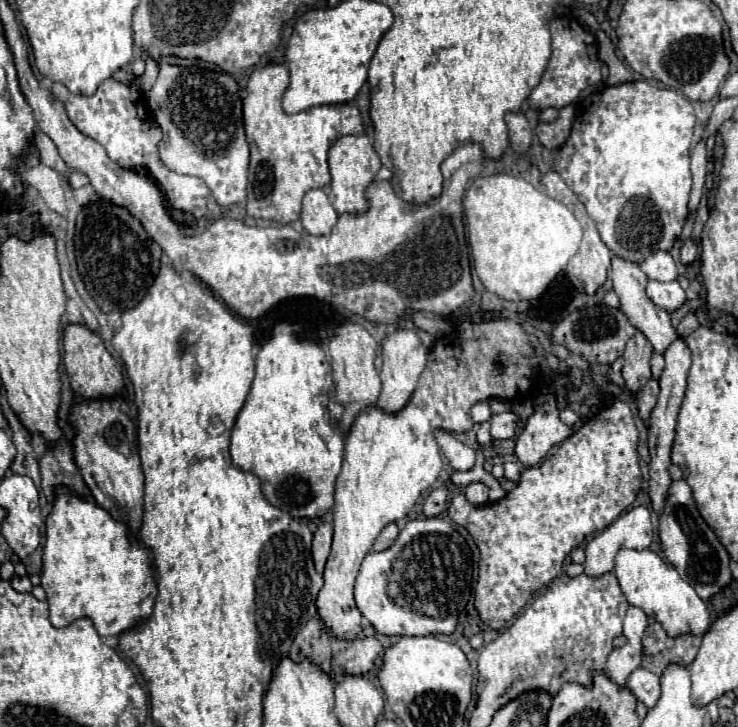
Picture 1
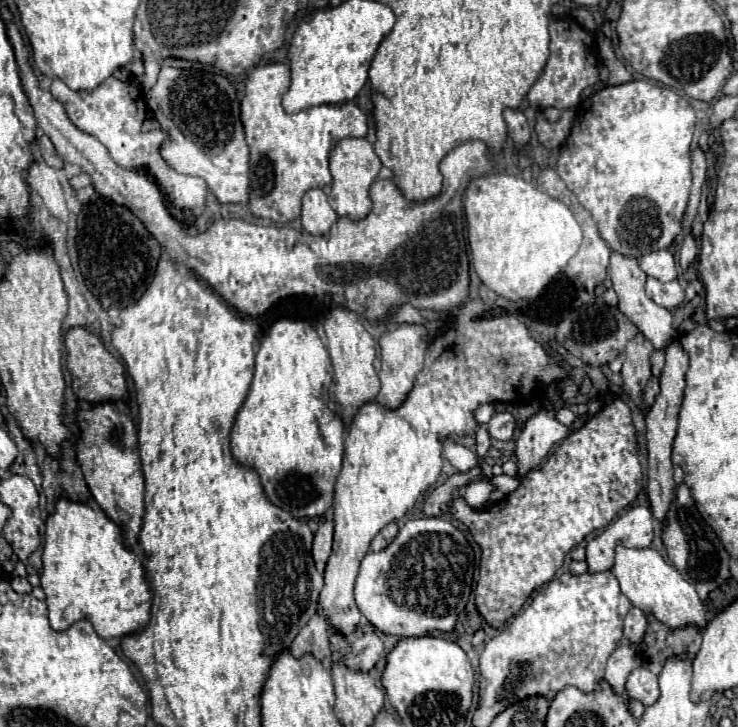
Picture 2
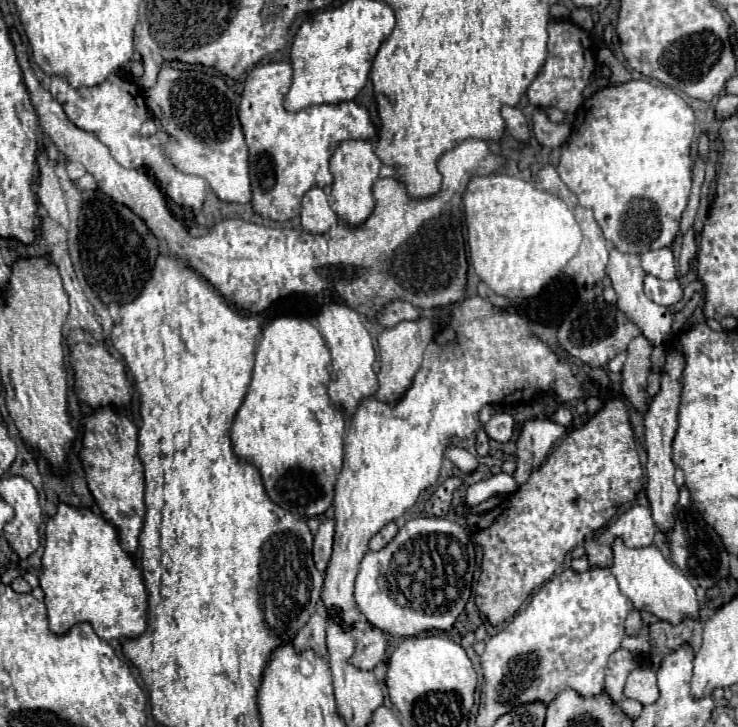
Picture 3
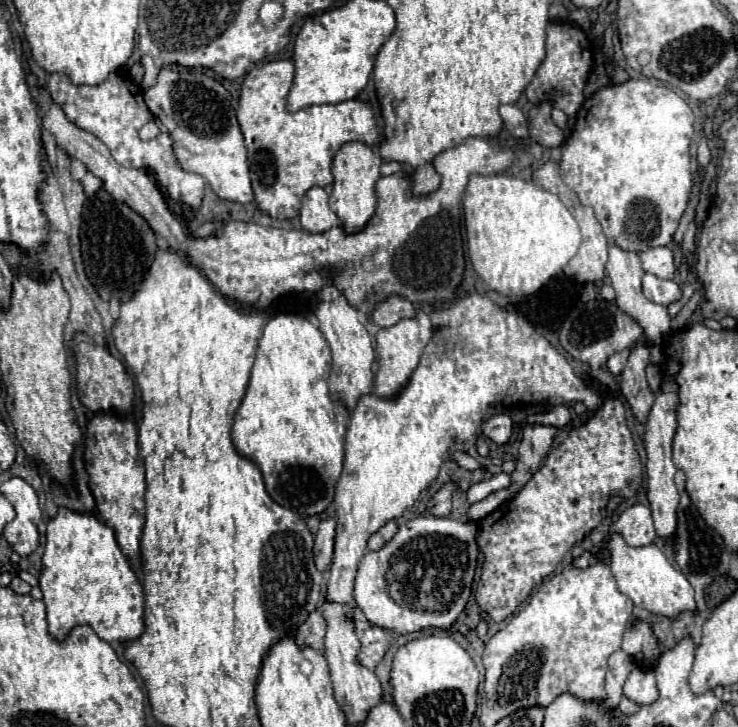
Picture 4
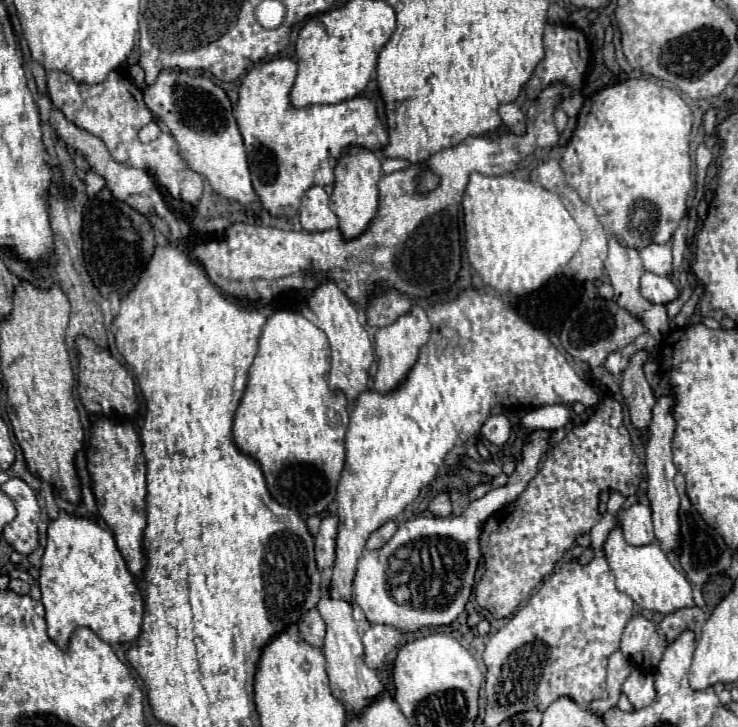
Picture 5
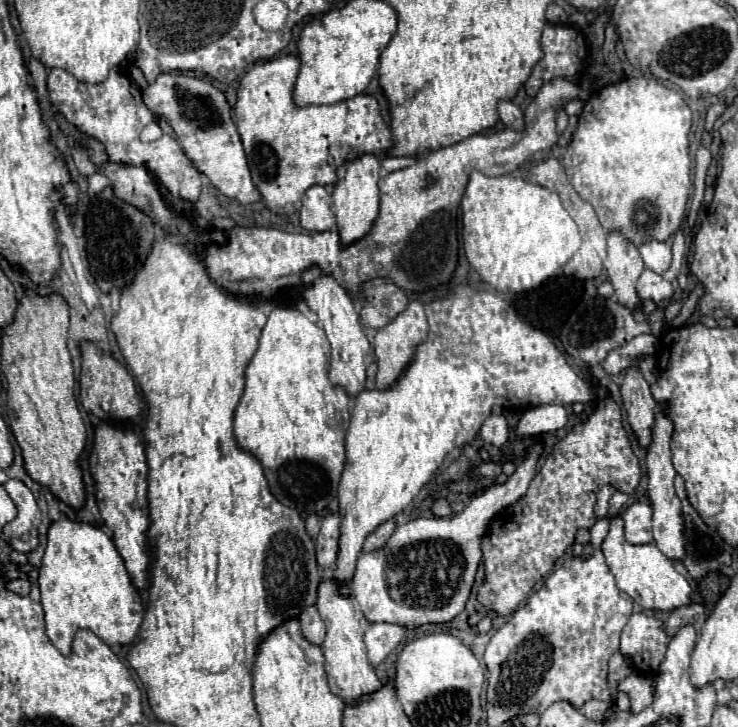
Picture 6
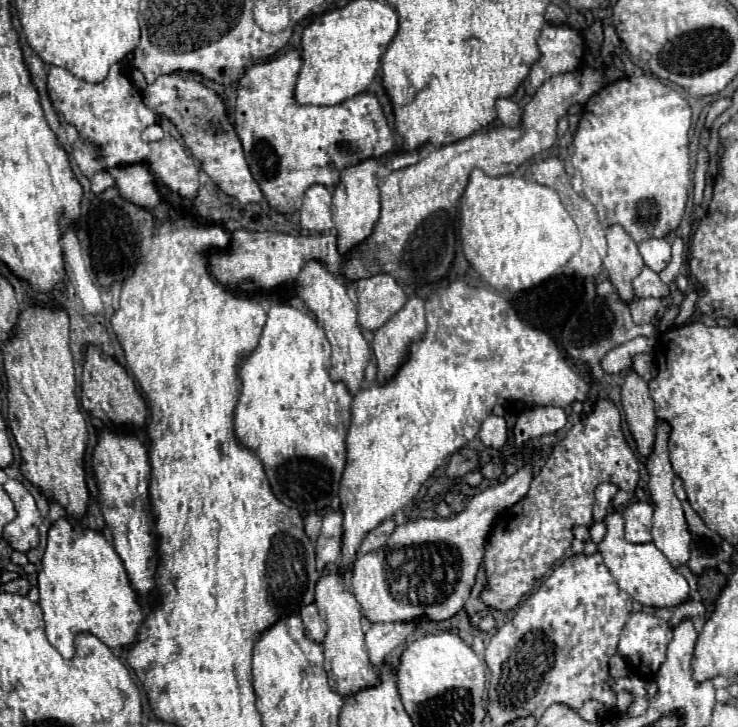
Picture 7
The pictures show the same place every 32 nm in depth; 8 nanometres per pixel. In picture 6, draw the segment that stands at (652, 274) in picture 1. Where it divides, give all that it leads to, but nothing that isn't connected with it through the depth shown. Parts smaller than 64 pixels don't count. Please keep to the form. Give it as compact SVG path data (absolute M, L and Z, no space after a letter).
M650 240L650 242L644 242L638 250L640 250L640 256L644 260L644 266L654 270L656 274L662 274L670 266L670 260L672 260L670 242Z

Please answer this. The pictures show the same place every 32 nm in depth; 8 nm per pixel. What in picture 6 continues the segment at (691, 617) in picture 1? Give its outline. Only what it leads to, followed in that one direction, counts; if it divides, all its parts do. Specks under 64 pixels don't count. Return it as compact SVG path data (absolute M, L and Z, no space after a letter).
M620 516L610 518L610 532L602 542L602 552L606 556L606 564L608 564L610 572L616 578L616 586L622 592L626 592L642 608L674 610L678 606L692 602L690 600L692 588L690 588L688 580L680 572L676 572L674 564L654 546L654 542L634 546L624 540L624 524L622 524Z

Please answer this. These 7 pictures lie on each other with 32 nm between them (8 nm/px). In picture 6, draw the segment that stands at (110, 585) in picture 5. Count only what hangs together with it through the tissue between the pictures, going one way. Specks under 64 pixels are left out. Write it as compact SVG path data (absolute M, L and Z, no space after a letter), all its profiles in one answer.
M66 516L60 520L52 522L48 528L48 546L42 558L40 566L40 594L42 594L42 608L46 614L46 634L50 642L64 654L72 654L72 640L78 630L92 630L100 640L104 640L108 646L116 644L132 644L138 628L144 618L144 608L142 608L142 598L140 592L134 588L126 568L124 560L116 552L114 542L96 526L74 522Z

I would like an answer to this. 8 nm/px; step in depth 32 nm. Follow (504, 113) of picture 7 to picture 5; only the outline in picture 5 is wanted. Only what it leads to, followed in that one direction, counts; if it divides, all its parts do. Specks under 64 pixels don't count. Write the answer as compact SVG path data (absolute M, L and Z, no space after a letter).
M500 104L498 112L500 112L500 118L502 118L504 126L506 126L510 132L514 132L514 134L524 134L524 130L526 130L524 114L522 114L522 110L520 110L518 106L514 106L514 104Z

